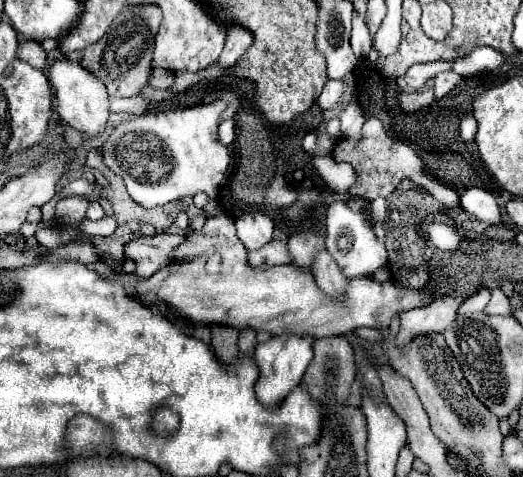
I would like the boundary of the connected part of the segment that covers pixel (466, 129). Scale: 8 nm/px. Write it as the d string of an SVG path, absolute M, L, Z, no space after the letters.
M466 114L466 116L462 118L462 122L460 122L460 136L462 136L466 142L474 140L474 136L476 136L476 120L474 120L472 114Z

